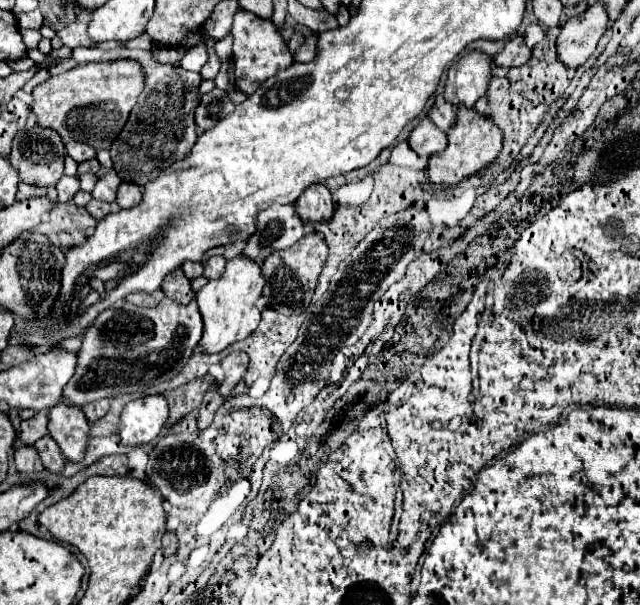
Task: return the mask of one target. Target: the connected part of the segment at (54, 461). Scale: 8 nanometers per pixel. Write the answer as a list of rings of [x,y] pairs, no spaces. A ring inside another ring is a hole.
[[[43,436],[41,440],[37,440],[33,444],[39,452],[39,458],[43,462],[43,466],[53,472],[53,474],[61,474],[63,468],[65,468],[65,458],[57,446],[57,442],[51,438],[51,436]]]

